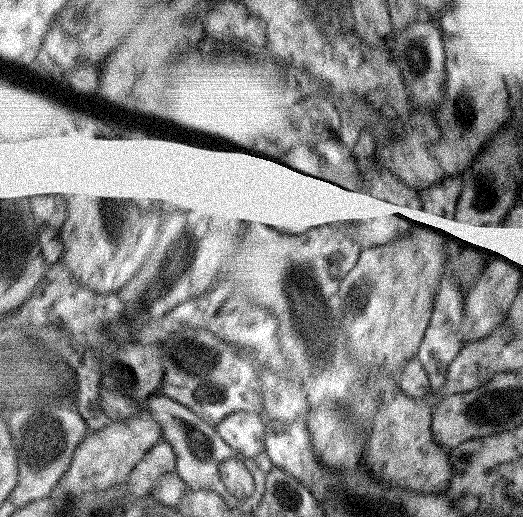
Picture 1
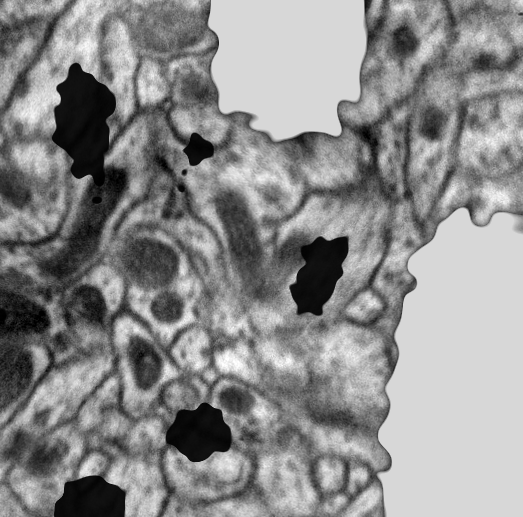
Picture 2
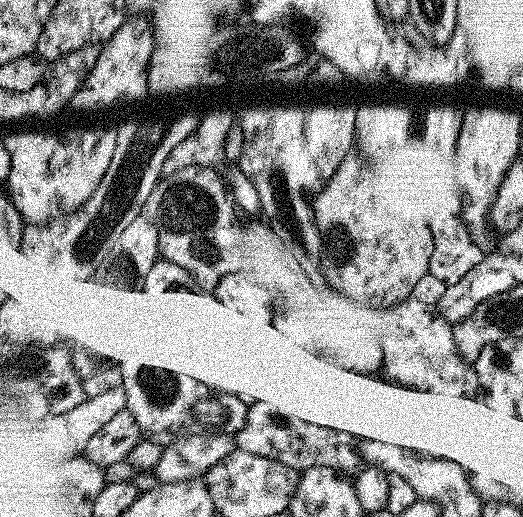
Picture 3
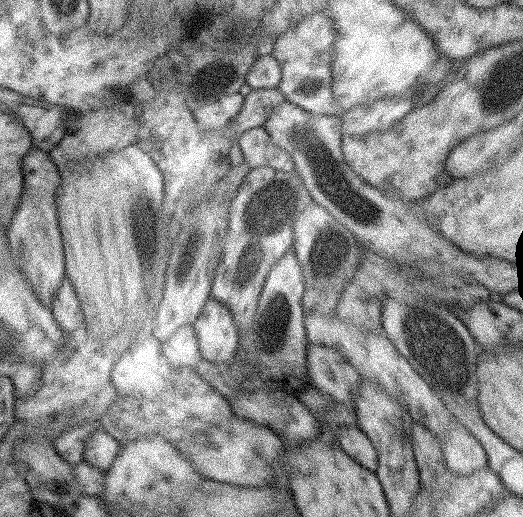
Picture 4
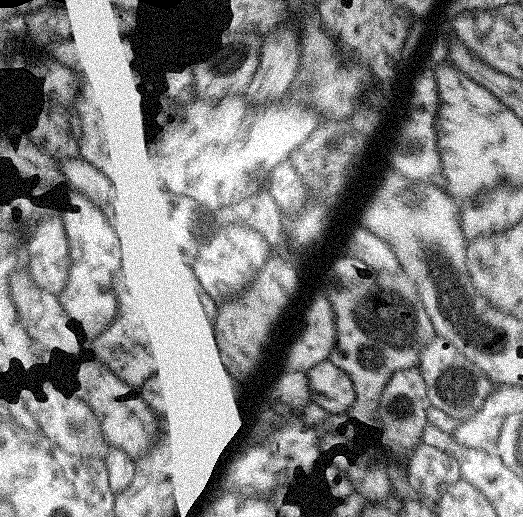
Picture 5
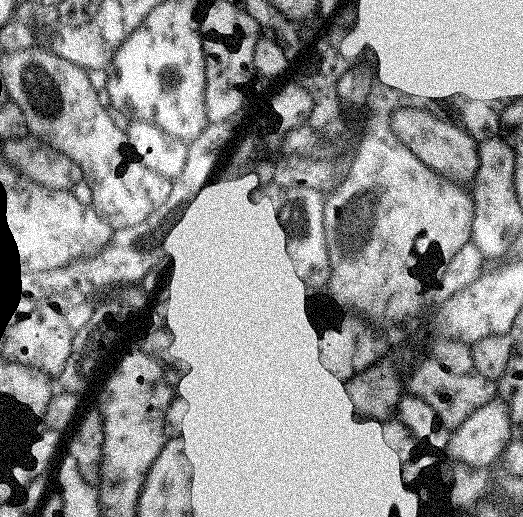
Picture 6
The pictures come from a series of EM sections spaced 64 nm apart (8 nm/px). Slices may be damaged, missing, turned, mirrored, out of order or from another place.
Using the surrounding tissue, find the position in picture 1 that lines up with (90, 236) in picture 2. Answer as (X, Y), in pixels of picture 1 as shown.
(140, 311)

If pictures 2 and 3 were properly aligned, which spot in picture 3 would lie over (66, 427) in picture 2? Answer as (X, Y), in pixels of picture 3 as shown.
(71, 466)

